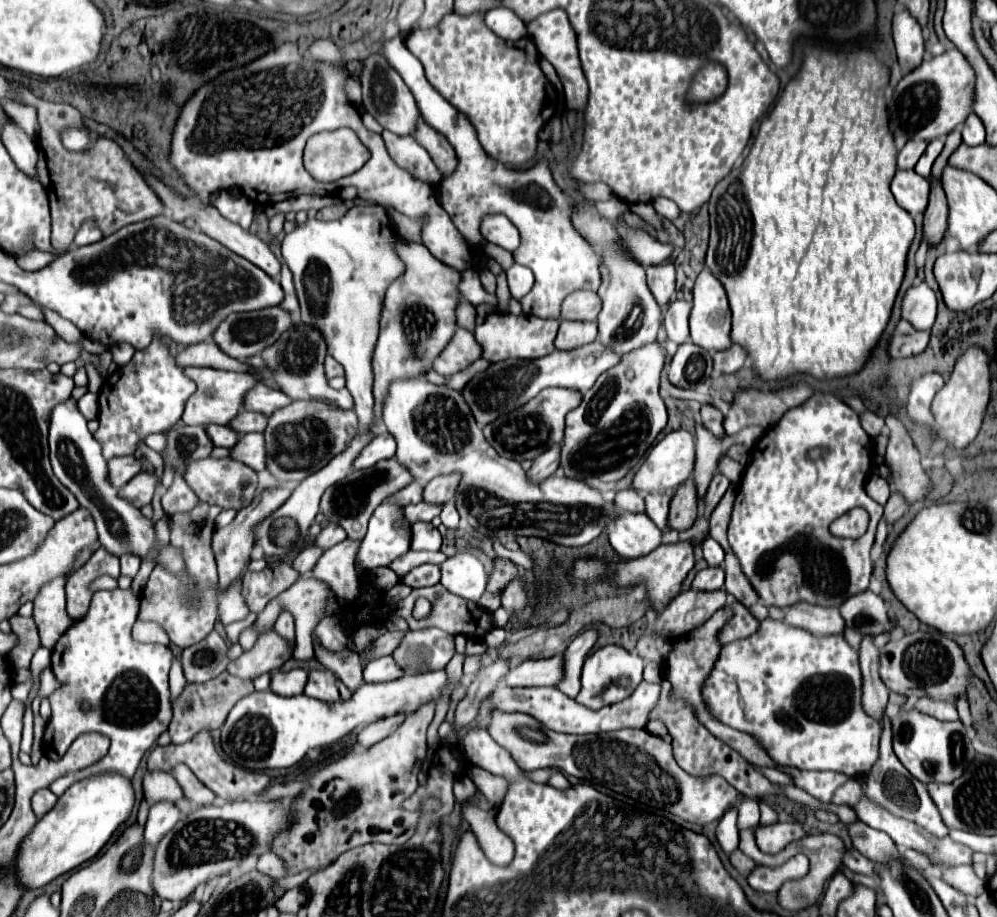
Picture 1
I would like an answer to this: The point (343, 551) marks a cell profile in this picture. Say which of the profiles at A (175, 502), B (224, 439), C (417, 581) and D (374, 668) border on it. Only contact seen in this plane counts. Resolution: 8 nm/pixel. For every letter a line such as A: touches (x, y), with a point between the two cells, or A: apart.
A: apart
B: apart
C: apart
D: apart

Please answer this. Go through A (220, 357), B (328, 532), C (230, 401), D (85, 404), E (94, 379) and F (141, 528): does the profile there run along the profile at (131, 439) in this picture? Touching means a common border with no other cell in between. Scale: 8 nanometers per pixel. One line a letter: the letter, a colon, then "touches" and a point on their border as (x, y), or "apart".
A: touches (176, 361)
B: apart
C: touches (191, 395)
D: touches (98, 405)
E: touches (101, 385)
F: touches (101, 447)

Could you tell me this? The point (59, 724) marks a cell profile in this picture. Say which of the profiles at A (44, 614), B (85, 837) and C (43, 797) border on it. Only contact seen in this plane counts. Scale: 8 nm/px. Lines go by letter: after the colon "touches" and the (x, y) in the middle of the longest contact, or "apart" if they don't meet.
A: touches (61, 635)
B: touches (94, 774)
C: touches (52, 792)

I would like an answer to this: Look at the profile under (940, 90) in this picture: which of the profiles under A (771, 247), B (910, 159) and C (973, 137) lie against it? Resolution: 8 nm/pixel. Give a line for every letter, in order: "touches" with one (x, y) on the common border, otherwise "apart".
A: touches (887, 122)
B: touches (919, 139)
C: touches (965, 119)

